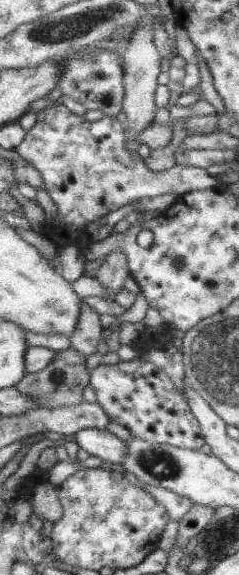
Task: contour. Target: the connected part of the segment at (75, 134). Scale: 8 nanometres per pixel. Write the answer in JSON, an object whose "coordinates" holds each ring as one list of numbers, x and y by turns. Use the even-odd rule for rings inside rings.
{"coordinates":[[57,101,50,109,45,108,37,113,37,122,27,131,25,142,16,149,24,161,39,171,44,179,44,191,50,195,56,207,55,217,42,231,54,240,57,261,61,248,70,245,74,245,80,254,85,255,85,249,93,243,90,236,86,235,88,225,93,221,105,219,112,211,118,211,142,197,160,197,176,193,179,198,185,193,199,189,218,189,222,184,214,176,208,175,206,168,202,167,176,164,166,171,152,171,144,158,132,155,126,149,126,132,123,127,124,124,117,117,104,116,98,121,86,121,84,116,74,115,66,105]]}

